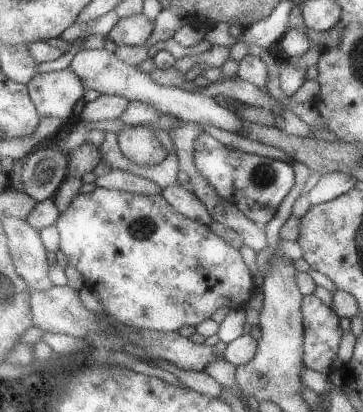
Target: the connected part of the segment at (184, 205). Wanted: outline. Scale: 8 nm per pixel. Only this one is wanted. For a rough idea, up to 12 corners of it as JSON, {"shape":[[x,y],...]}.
{"shape":[[179,185],[163,194],[189,218],[215,222],[199,195]]}

